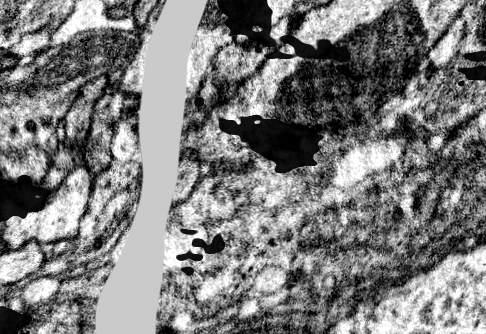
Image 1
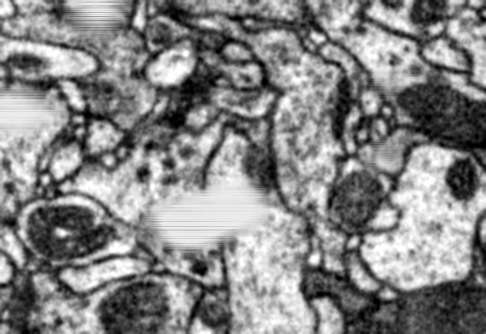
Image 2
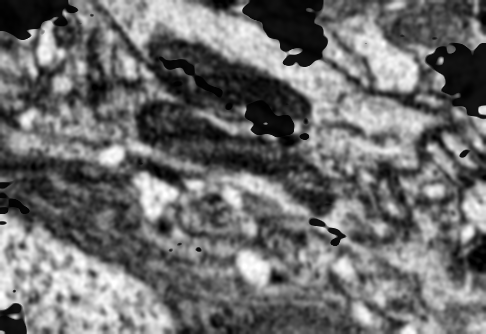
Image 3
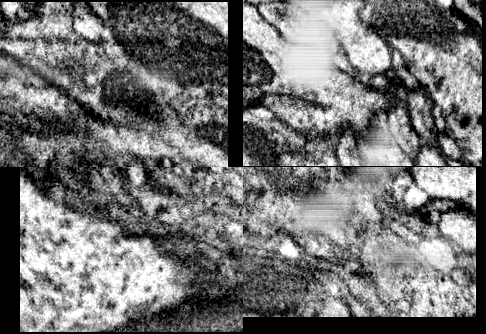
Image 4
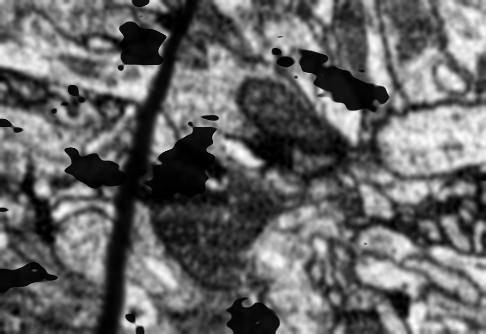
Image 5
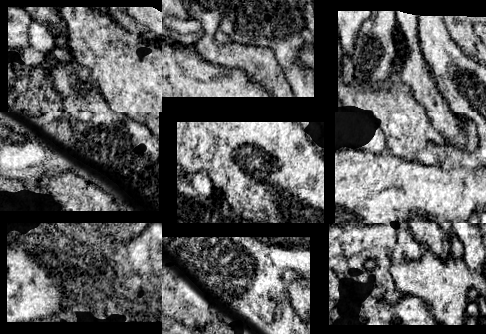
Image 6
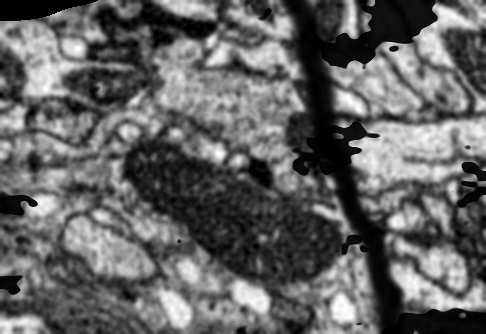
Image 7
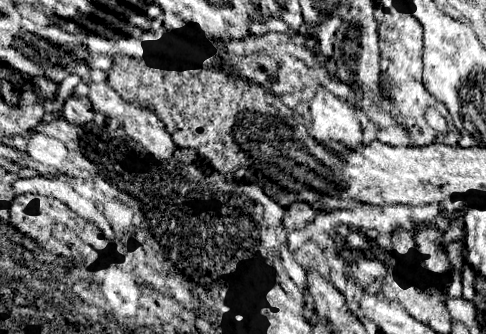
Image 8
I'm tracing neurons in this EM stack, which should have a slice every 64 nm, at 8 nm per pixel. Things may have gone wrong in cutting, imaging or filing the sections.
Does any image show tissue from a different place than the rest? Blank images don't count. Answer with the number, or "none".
2

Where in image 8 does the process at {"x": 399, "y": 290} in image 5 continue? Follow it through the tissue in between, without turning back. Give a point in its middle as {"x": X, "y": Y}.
{"x": 393, "y": 320}

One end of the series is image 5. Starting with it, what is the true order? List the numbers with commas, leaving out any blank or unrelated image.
5, 8, 7, 6, 3, 4, 1

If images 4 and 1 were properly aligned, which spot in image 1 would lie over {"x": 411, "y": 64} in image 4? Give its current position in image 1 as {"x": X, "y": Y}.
{"x": 93, "y": 90}

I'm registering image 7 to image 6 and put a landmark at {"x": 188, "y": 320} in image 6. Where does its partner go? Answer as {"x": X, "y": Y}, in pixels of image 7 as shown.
{"x": 252, "y": 317}

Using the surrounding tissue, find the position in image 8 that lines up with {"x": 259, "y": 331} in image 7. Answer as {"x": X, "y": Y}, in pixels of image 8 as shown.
{"x": 182, "y": 322}

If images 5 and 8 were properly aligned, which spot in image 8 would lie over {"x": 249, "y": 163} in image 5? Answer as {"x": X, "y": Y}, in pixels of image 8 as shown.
{"x": 232, "y": 192}

